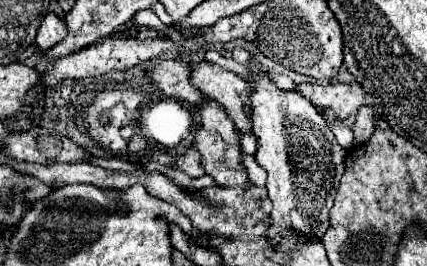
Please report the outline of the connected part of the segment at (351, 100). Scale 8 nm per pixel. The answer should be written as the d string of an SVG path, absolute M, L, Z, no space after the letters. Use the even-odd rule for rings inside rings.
M305 82L297 84L297 92L305 96L311 104L323 108L325 112L333 112L337 120L345 120L353 110L361 110L361 106L371 106L365 98L365 92L357 82L341 84L341 82Z

